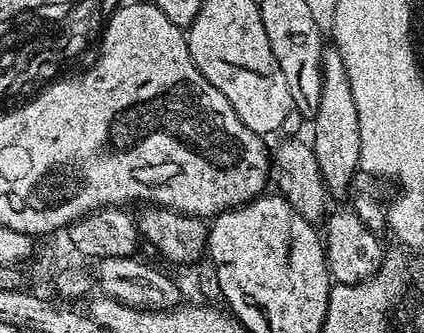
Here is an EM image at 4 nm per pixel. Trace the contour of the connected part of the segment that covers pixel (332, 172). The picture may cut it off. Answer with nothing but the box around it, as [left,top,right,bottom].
[312,46,360,197]

